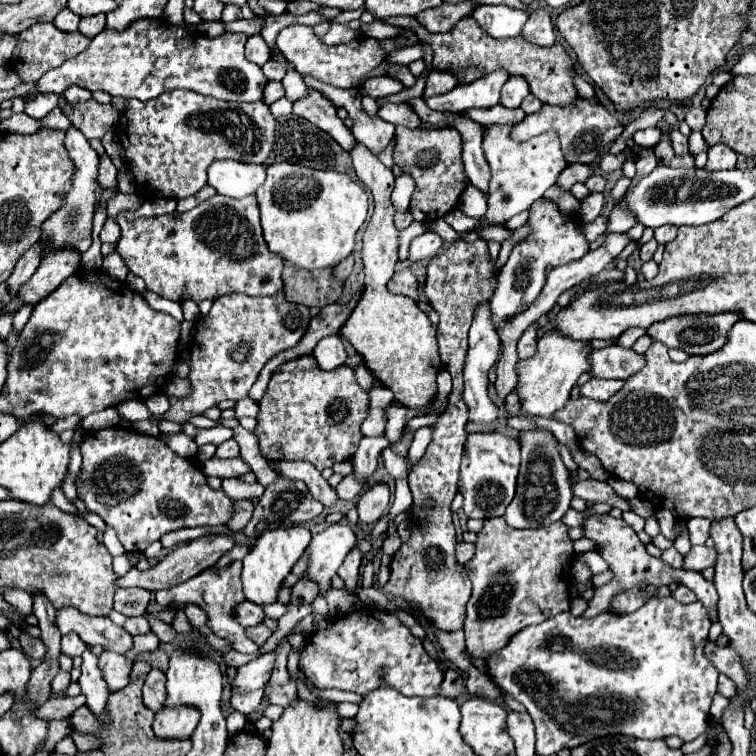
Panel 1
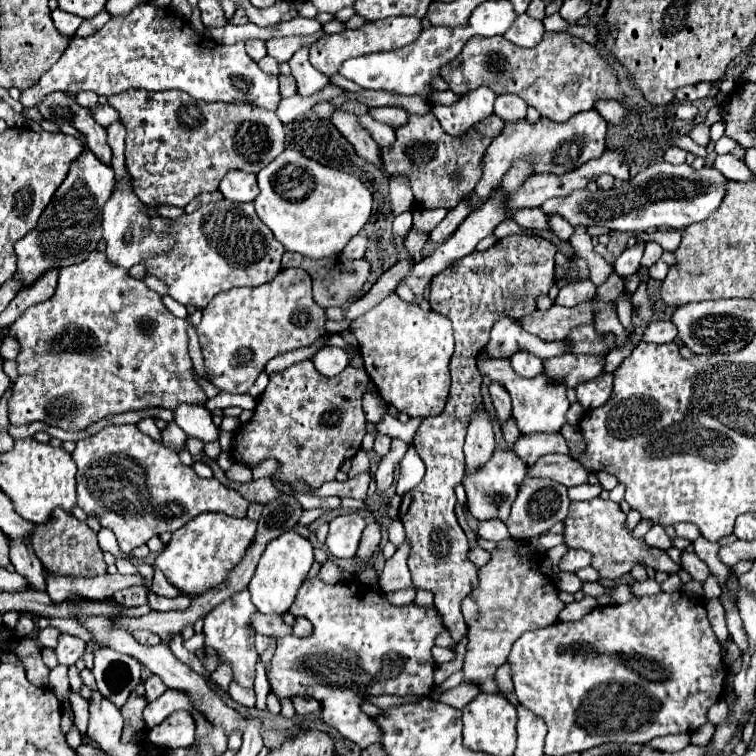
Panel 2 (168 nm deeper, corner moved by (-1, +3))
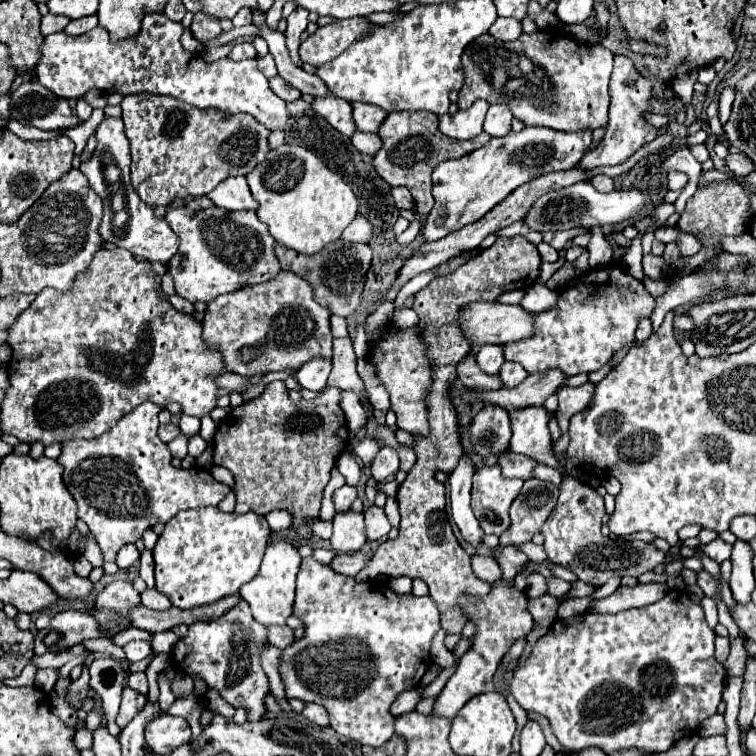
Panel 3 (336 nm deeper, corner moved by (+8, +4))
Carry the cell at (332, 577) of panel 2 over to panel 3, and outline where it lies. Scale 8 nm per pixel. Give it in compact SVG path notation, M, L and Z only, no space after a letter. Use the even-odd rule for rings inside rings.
M362 549L356 553L340 553L330 561L330 567L332 567L332 571L336 571L340 575L354 577L370 557L372 557L372 551L368 551L368 549L366 551Z

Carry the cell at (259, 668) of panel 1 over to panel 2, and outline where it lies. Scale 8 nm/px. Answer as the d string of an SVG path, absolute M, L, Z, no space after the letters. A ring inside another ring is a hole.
M315 576L303 582L293 614L307 618L313 624L313 632L305 638L277 638L269 684L279 698L303 696L327 706L327 724L357 746L367 748L381 742L379 724L361 710L361 704L369 696L429 696L433 690L435 660L431 648L437 634L445 630L435 606L425 608L415 602L395 606L383 590L373 590L355 580L325 584Z

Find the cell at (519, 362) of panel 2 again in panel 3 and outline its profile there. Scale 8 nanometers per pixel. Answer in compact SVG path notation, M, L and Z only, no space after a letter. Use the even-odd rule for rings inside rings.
M504 361L502 369L500 369L500 377L502 377L502 383L506 387L516 387L520 385L524 379L526 379L528 373L524 373L524 367L522 365L516 365L512 361Z

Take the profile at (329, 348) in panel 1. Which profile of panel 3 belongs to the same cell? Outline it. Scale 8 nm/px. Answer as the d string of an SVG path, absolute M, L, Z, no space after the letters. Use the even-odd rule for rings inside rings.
M314 357L312 361L306 361L300 371L296 373L296 381L310 389L310 391L322 391L326 387L328 373L332 369L332 361L324 357Z

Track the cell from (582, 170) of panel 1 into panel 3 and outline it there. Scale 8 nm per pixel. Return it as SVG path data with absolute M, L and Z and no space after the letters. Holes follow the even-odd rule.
M614 57L614 71L610 79L610 119L608 119L608 131L598 147L590 149L578 163L578 169L594 169L594 167L606 167L606 165L620 165L624 163L634 151L638 151L642 145L656 139L658 129L648 125L642 115L650 111L650 95L652 95L652 83L644 79L626 57Z

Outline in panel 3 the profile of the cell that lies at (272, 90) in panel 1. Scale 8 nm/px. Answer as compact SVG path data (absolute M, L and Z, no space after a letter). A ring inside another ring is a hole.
M276 75L276 77L270 79L270 87L272 87L274 93L276 93L280 99L284 99L286 103L296 101L296 99L302 97L302 93L300 93L298 89L292 89L292 85L288 85L280 75Z

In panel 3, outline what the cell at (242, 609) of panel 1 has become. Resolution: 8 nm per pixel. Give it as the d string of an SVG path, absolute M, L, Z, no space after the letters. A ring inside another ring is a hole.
M270 625L268 629L268 643L274 647L284 649L286 645L290 645L294 641L294 633L288 625Z

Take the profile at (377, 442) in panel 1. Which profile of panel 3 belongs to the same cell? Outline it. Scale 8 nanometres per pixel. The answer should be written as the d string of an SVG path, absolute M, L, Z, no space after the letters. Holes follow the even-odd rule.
M344 485L344 487L336 489L334 495L332 495L336 511L348 511L350 505L354 503L354 499L356 499L356 487L350 487L350 485Z

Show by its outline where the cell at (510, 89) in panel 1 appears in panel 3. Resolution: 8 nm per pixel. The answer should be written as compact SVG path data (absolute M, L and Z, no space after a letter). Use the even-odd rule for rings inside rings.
M504 103L490 105L490 109L486 113L486 121L484 121L484 131L492 137L504 137L510 131L512 119L514 117L512 117L508 105L504 105Z

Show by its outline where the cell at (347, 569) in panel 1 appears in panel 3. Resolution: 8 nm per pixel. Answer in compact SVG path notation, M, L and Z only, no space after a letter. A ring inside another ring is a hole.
M370 507L366 509L364 513L364 521L366 521L366 539L368 541L376 541L376 539L382 539L388 535L390 531L390 523L384 515L384 509L380 507Z

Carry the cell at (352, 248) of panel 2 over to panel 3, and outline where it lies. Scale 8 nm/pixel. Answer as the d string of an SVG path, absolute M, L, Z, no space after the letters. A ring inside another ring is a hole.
M358 215L342 233L342 241L348 243L368 243L370 237L372 237L372 225L362 215Z

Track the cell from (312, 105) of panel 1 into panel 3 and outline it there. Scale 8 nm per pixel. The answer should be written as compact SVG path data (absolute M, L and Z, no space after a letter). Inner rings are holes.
M298 7L290 17L288 17L288 29L286 29L286 45L288 45L288 51L290 51L290 57L292 57L292 63L302 67L302 59L298 55L298 47L300 47L300 35L302 31L306 29L308 25L308 9L304 7Z

